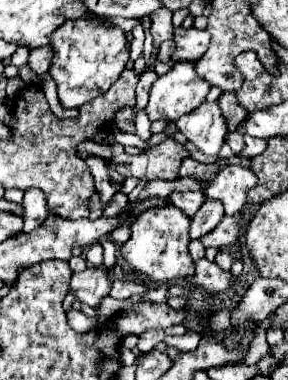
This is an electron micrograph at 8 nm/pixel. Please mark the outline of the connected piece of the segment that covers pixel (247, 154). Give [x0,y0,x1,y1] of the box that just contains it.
[234,135,266,159]

